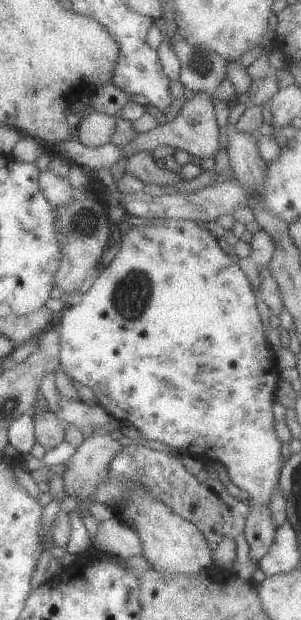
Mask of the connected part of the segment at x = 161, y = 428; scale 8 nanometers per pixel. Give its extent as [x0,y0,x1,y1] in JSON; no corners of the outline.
[60,218,282,562]

